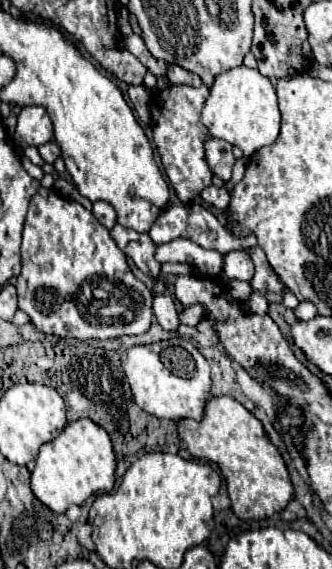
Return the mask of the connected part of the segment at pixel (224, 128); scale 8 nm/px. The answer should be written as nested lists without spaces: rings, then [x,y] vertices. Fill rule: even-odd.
[[[246,66],[232,68],[230,72],[218,76],[204,104],[202,124],[208,128],[210,136],[222,138],[232,146],[238,146],[244,152],[244,158],[250,158],[262,146],[274,144],[280,134],[280,112],[272,82],[256,68]]]

